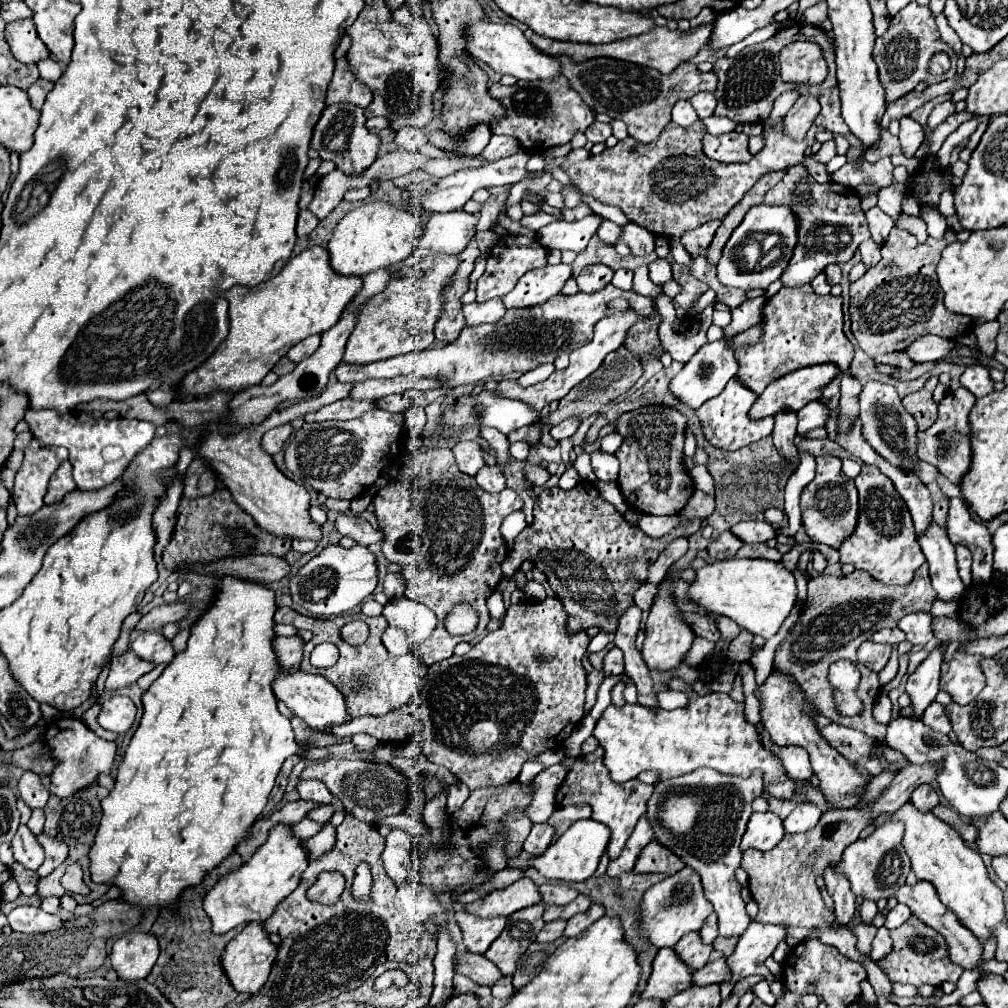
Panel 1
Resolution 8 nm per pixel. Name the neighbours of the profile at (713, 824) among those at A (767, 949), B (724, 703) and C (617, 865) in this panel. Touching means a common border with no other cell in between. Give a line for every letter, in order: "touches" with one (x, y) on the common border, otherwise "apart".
A: touches (745, 929)
B: touches (720, 773)
C: touches (652, 825)

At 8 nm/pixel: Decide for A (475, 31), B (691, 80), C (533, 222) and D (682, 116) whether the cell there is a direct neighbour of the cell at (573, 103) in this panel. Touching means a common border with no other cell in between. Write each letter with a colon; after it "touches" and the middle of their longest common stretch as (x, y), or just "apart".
A: touches (539, 79)
B: touches (578, 93)
C: apart
D: apart

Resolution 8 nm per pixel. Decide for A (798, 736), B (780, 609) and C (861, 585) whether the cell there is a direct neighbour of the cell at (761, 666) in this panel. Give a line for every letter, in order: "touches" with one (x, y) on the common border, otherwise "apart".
A: touches (765, 679)
B: touches (776, 632)
C: touches (778, 647)

